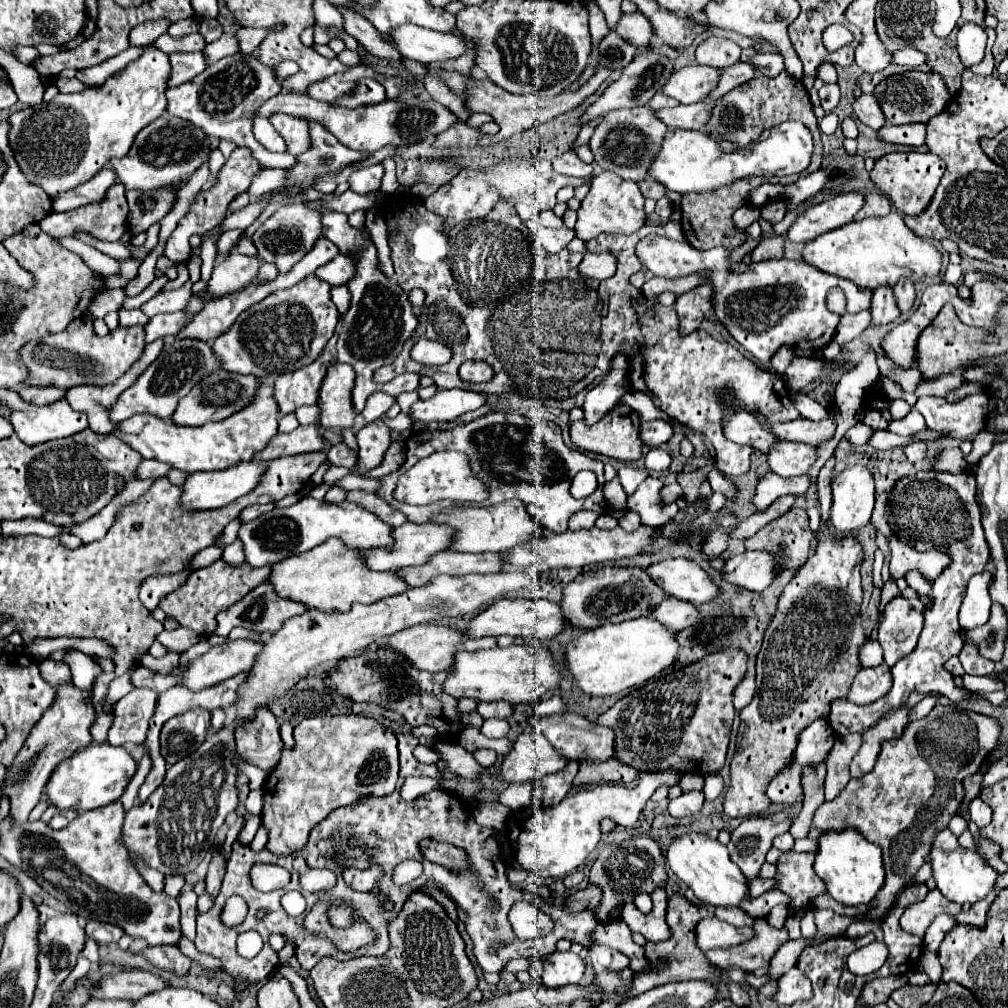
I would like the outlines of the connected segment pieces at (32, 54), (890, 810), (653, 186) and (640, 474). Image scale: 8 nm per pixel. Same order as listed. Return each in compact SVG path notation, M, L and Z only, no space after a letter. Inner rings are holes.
M20 47L20 49L14 49L14 53L12 53L18 61L22 61L22 63L26 63L26 65L30 65L40 53L34 49L34 47Z
M936 705L924 719L912 721L904 735L882 743L872 773L850 779L838 799L822 803L814 811L812 827L820 831L844 831L850 825L868 841L882 847L886 883L876 895L876 909L868 919L884 913L904 885L922 867L930 853L930 845L942 827L958 811L964 799L964 779L974 775L998 739L1000 727L996 719L984 717L956 705ZM926 783L938 783L928 787Z
M644 179L644 181L638 181L638 187L640 187L640 191L642 191L642 195L648 199L654 199L654 201L658 201L660 197L664 197L666 195L666 187L662 187L660 183L656 183L656 181L652 181L652 179Z
M622 467L618 471L618 481L622 485L622 489L626 491L626 495L632 495L636 491L636 487L648 477L646 469L636 469L636 467Z

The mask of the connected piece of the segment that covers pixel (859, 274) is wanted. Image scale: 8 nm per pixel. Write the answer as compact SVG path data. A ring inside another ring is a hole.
M892 211L880 219L868 217L862 221L852 221L840 229L828 231L806 243L802 259L828 275L850 279L852 283L868 289L876 289L878 285L894 287L898 277L912 277L912 281L918 281L924 275L936 277L942 265L940 251L922 237L914 235L904 225L902 213L898 211Z

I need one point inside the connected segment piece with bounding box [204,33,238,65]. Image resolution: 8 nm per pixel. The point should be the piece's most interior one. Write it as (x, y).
(227, 45)

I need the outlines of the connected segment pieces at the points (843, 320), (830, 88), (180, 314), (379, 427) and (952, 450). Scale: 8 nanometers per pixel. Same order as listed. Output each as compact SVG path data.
M860 311L860 313L844 313L840 317L840 323L836 327L836 333L834 333L834 341L838 345L844 345L848 341L852 341L856 335L860 335L866 327L870 325L870 311Z
M836 83L822 85L818 89L818 95L820 95L820 105L822 105L822 109L826 113L830 113L830 109L834 109L838 105L838 101L840 101L840 89L838 89Z
M176 311L170 315L156 315L144 327L146 329L146 343L152 343L154 339L160 339L166 335L176 335L184 325L186 325L184 311Z
M378 419L362 427L356 437L360 447L358 467L362 467L362 471L372 471L374 467L378 467L378 463L382 463L384 453L390 447L390 429Z
M948 447L948 449L942 449L934 461L934 471L948 471L948 473L962 473L968 463L964 461L964 453L958 449L958 447Z

